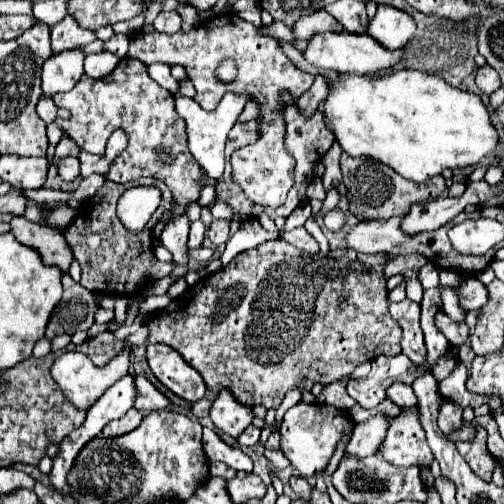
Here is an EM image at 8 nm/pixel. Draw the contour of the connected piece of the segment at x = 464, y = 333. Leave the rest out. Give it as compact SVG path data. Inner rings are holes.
M437 312L435 314L435 324L439 328L439 332L445 334L445 338L455 346L455 348L461 348L467 338L469 338L469 328L465 328L465 324L457 324L453 322L445 312Z

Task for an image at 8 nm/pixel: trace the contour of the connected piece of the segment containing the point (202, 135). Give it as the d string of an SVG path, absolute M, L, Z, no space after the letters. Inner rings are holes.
M227 92L219 104L217 110L212 112L204 111L193 98L189 98L180 94L174 95L175 106L180 116L185 116L187 122L187 134L189 134L189 152L193 154L193 158L201 164L201 168L213 178L217 180L223 174L223 160L225 160L225 140L229 130L233 128L233 124L237 122L239 114L243 112L245 104L247 104L247 96L239 96L235 92ZM231 108L231 110L225 110Z

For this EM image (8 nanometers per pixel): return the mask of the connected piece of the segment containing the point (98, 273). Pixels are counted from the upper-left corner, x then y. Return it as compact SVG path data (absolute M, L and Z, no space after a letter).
M105 182L105 186L89 200L85 200L79 208L79 216L65 228L65 240L71 246L75 258L81 264L81 284L97 294L105 296L117 296L117 294L133 294L135 290L141 290L147 282L159 280L163 276L171 274L171 264L157 266L153 258L153 246L151 236L147 240L141 240L139 234L129 232L121 220L117 218L115 206L121 194L131 184L115 184Z

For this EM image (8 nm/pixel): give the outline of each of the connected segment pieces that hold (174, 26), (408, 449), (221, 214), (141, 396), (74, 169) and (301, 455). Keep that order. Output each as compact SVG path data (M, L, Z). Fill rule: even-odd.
M159 12L159 16L155 18L155 30L165 32L165 34L179 32L181 24L183 24L183 20L181 20L179 12Z
M419 406L401 408L401 414L389 416L387 422L387 436L379 446L381 456L395 466L431 468L435 456L431 456L431 448L419 420Z
M216 203L210 211L215 219L226 219L230 222L233 219L233 209L225 203Z
M137 376L135 378L137 384L137 400L135 400L135 408L139 412L151 412L151 410L165 410L171 404L171 400L161 394L145 376Z
M67 156L61 164L59 164L59 176L65 182L73 182L75 178L81 176L81 168L79 168L79 160L75 156Z
M299 402L293 408L289 408L283 416L281 452L295 466L299 476L303 478L317 476L329 464L331 456L335 454L337 444L343 440L347 432L353 432L353 428L355 428L355 422L341 408L331 408L329 404L317 404L317 402L315 404Z

